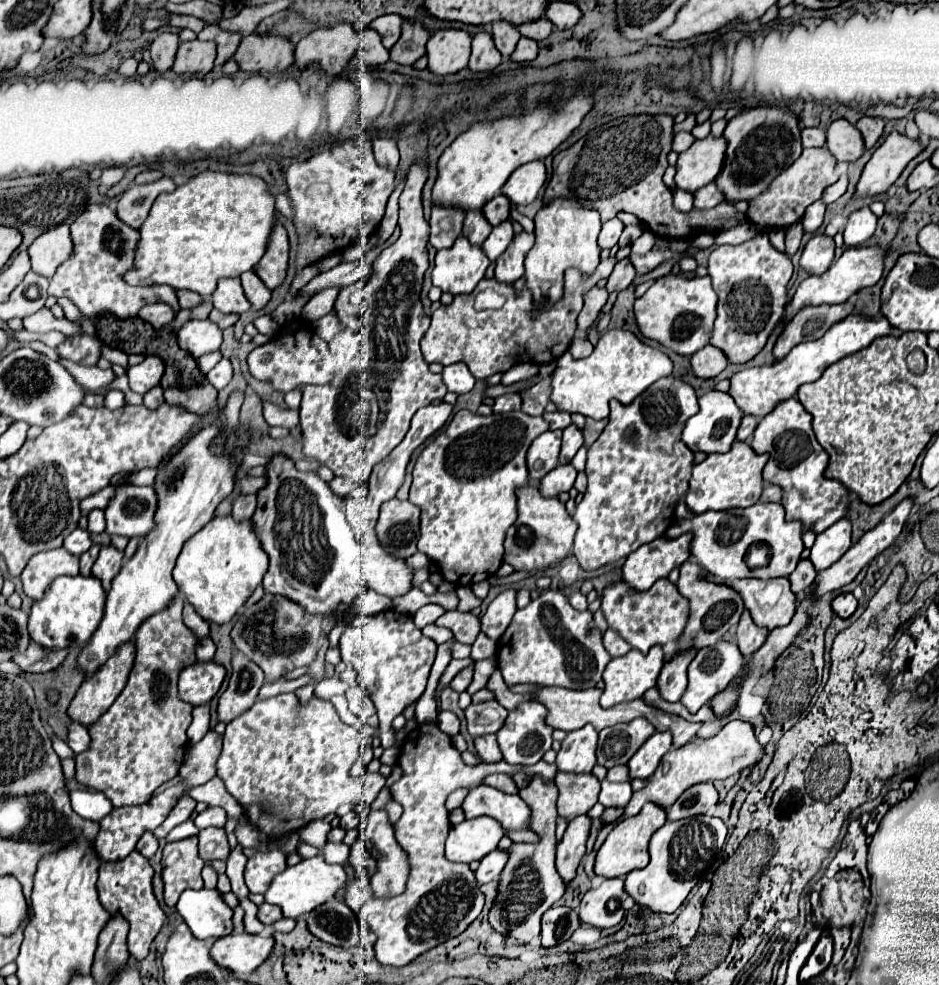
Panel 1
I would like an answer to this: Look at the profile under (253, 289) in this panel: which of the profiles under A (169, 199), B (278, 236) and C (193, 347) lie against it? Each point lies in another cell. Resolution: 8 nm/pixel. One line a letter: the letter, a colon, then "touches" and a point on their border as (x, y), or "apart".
A: touches (245, 271)
B: touches (261, 280)
C: apart

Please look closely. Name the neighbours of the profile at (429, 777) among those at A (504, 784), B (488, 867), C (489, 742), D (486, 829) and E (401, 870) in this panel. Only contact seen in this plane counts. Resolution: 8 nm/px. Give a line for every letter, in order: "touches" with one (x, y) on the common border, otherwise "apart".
A: touches (495, 773)
B: touches (475, 879)
C: touches (492, 762)
D: touches (444, 852)
E: touches (407, 864)

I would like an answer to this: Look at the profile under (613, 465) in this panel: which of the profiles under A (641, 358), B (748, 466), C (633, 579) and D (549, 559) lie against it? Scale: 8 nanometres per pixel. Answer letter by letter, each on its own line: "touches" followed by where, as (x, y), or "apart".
A: touches (634, 398)
B: touches (688, 482)
C: touches (645, 543)
D: touches (575, 533)

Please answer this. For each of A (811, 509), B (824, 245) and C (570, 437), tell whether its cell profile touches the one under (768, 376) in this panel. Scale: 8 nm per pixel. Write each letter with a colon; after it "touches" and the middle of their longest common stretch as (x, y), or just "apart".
A: touches (777, 405)
B: apart
C: apart

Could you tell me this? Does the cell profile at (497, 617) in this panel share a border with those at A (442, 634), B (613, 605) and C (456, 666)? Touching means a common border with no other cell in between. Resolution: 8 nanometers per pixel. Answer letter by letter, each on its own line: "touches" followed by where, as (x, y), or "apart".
A: apart
B: apart
C: apart

